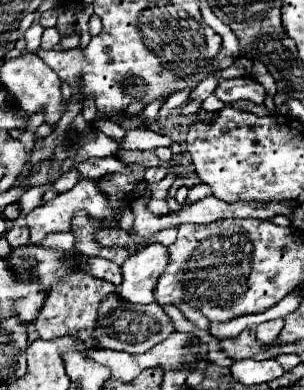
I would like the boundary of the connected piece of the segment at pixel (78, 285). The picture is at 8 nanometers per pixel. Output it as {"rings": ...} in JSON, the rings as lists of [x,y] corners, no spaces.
{"rings":[[[88,273],[66,275],[48,293],[44,313],[40,313],[40,317],[36,321],[38,337],[48,341],[48,339],[70,335],[70,337],[82,341],[86,345],[86,349],[98,349],[98,345],[96,345],[98,341],[96,341],[96,335],[94,335],[94,329],[98,327],[98,307],[114,291],[116,291],[116,287],[112,283],[94,279]]]}

